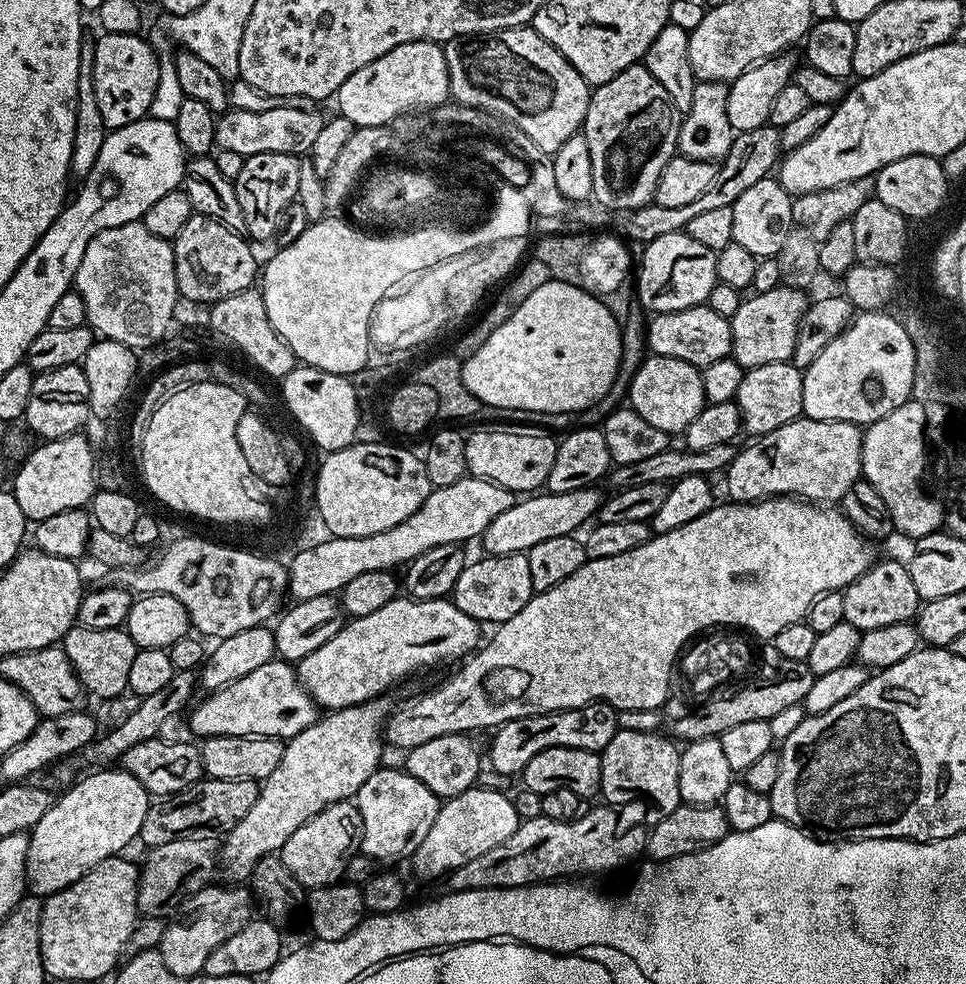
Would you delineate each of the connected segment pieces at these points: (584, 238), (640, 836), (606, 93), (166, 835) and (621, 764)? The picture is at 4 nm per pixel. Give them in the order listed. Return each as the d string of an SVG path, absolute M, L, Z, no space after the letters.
M604 230L580 231L584 232L544 236L537 244L535 241L535 259L546 264L546 273L551 279L578 286L598 298L617 318L627 317L634 308L634 256L628 253L629 245L619 235L607 236Z
M589 807L582 818L565 824L539 814L533 814L529 820L528 817L521 819L514 834L510 834L502 846L494 846L490 854L482 854L482 858L459 868L447 879L447 887L454 892L471 888L525 888L528 884L546 884L561 878L600 876L630 863L635 856L643 857L646 852L645 829L628 828L623 832L616 817L617 809L603 807Z
M640 62L622 70L589 95L582 134L586 138L586 146L590 146L590 174L594 174L592 196L599 207L623 214L653 203L658 178L666 162L677 155L681 119L681 113L672 105L670 94L662 90L658 78L654 78L654 74L650 74L650 70Z
M201 778L186 790L149 803L146 818L142 818L139 843L144 843L145 849L151 850L158 846L166 846L166 842L227 837L228 833L234 830L234 826L238 826L238 822L242 822L242 818L246 818L250 806L254 806L254 802L258 802L259 793L260 784L255 780Z
M620 728L614 738L610 738L610 743L600 751L602 778L599 795L605 796L608 799L605 801L612 806L645 800L648 803L648 813L645 814L643 823L648 826L657 824L663 816L679 808L682 803L678 788L681 749L671 739L668 740L663 740L656 732Z

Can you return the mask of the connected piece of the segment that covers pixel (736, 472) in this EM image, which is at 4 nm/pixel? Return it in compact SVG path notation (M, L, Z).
M799 418L778 426L764 435L757 435L753 444L741 447L736 453L734 462L726 470L728 492L733 501L751 502L766 500L773 496L791 496L805 502L840 502L846 490L861 479L862 442L864 433L861 425L837 420L810 420Z

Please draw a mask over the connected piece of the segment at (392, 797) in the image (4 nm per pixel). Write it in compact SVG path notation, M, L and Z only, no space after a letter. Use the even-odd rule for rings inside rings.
M381 766L376 769L374 774L370 774L370 778L366 778L366 782L362 782L362 786L356 791L354 803L362 818L360 847L363 855L369 856L370 859L377 862L385 862L384 860L404 860L407 856L408 859L415 857L418 846L422 846L422 838L426 838L430 826L434 826L434 818L438 818L442 800L426 786L422 786L422 782L418 782L418 778L414 778L404 771L403 767Z

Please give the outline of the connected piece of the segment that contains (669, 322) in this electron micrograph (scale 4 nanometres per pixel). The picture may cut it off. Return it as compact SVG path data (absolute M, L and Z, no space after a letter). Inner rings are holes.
M707 303L677 312L658 312L647 321L646 348L653 356L678 358L703 370L719 359L731 357L732 322L729 317L710 310Z

